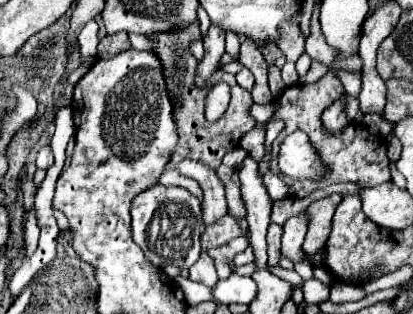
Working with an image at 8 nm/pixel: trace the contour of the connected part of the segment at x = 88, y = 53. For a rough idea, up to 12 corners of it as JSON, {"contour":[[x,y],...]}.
{"contour":[[97,22],[79,34],[79,66],[69,74],[77,84],[97,60]]}

